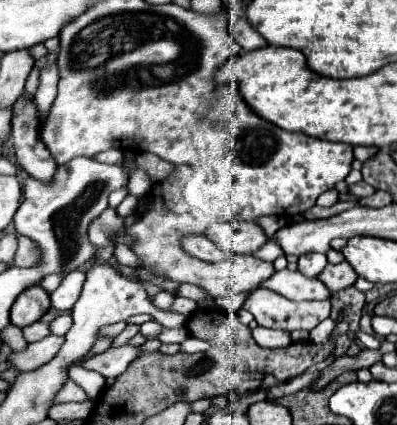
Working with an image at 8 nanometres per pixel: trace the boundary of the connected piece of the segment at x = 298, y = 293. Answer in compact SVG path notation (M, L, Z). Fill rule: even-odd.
M287 268L275 272L263 288L275 290L289 300L331 300L331 292L319 278L305 278L301 272L289 272Z

